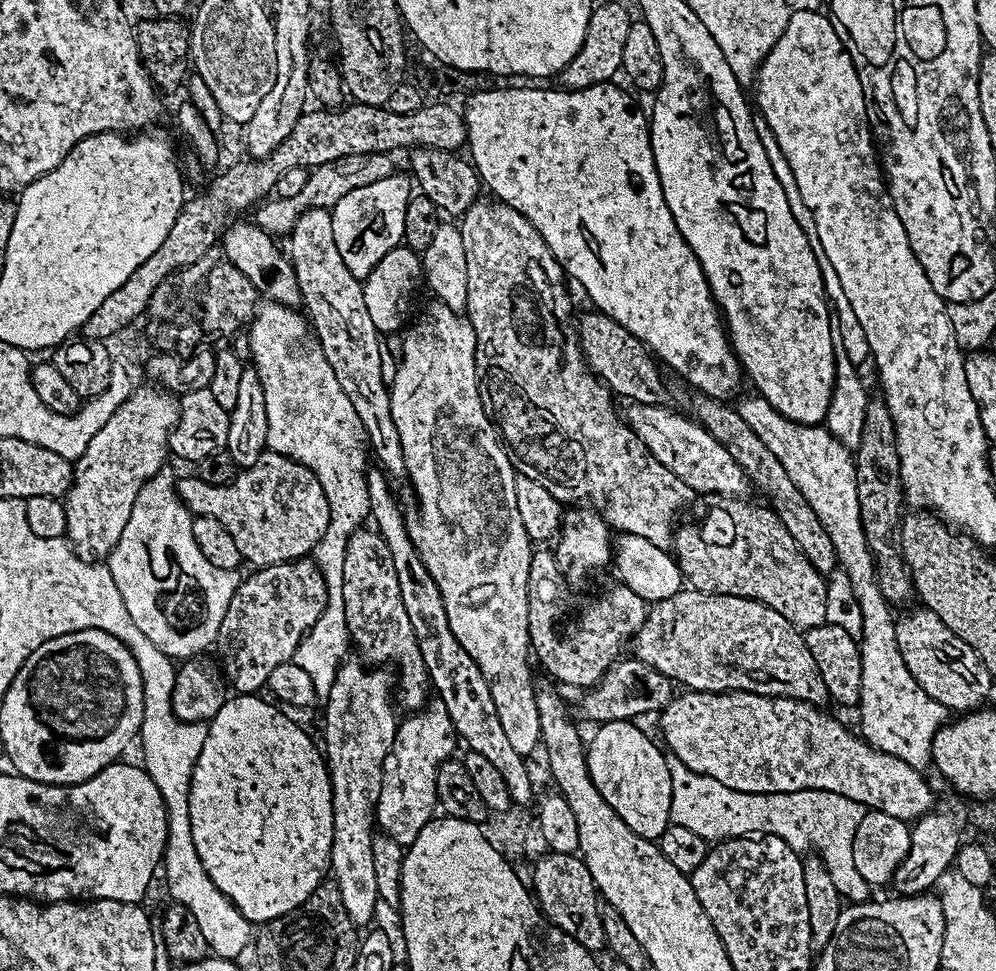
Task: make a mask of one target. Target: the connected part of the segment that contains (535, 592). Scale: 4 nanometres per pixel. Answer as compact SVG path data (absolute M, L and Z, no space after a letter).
M540 546L532 553L532 561L530 562L530 578L528 579L528 639L530 641L531 651L540 659L540 664L545 668L547 675L553 681L562 683L572 683L581 690L587 690L592 685L599 683L604 672L616 661L621 659L622 653L625 651L626 645L631 641L632 635L642 626L644 615L648 612L649 605L642 598L638 598L638 594L634 594L634 590L630 590L630 586L619 582L613 583L613 588L608 588L593 604L588 604L580 612L580 617L576 620L572 632L568 632L563 636L560 628L556 625L556 615L560 612L560 588L556 585L556 579L562 576L562 569L553 553L548 552L547 547Z

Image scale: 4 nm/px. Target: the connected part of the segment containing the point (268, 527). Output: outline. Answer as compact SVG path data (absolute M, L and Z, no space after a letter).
M265 450L249 468L237 471L228 484L208 485L189 474L176 480L176 491L189 512L218 518L230 530L241 561L249 560L256 568L307 557L330 522L330 506L314 470L271 450Z

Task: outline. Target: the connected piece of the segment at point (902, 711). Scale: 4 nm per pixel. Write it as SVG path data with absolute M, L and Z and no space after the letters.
M758 394L744 396L740 401L735 401L734 407L746 426L766 442L766 447L774 453L774 458L782 462L786 474L790 474L790 482L798 486L802 498L818 514L822 526L826 526L826 534L830 534L830 542L834 542L834 550L839 567L844 567L848 575L848 584L856 595L856 608L860 611L860 632L858 631L858 643L860 645L860 661L862 662L862 686L860 687L860 711L859 735L863 736L868 743L873 744L878 750L886 754L894 754L894 758L902 758L910 766L923 769L927 765L932 751L932 739L938 729L949 719L949 709L944 708L918 686L914 674L906 670L906 662L902 662L902 654L898 650L898 638L896 637L896 620L892 612L893 605L886 598L882 598L882 590L876 585L876 562L872 559L872 551L866 542L866 534L862 530L862 518L858 510L858 482L856 481L856 461L853 453L842 444L824 426L818 424L799 424L798 422L778 414L766 398Z

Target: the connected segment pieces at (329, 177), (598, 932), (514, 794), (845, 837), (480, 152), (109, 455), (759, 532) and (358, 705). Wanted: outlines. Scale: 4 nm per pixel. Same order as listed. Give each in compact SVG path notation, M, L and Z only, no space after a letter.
M366 152L364 154L350 154L332 162L320 164L308 173L308 181L300 193L294 196L273 197L259 203L255 209L254 221L264 231L273 236L286 236L292 231L293 224L307 208L331 209L350 190L358 186L366 186L393 173L393 157L386 152Z
M545 851L545 856L540 856L536 860L536 865L532 868L532 880L530 879L530 888L534 893L534 899L540 905L540 911L544 913L544 919L551 927L561 928L570 938L587 948L589 952L599 953L599 948L605 947L604 931L602 930L602 918L600 917L601 897L596 891L596 883L586 867L583 859L579 855L570 853L556 853Z
M379 467L367 469L368 507L370 520L375 531L386 542L390 550L390 558L394 562L394 570L398 574L398 587L402 590L402 602L406 602L406 614L410 614L410 626L414 626L414 634L418 638L418 646L422 650L422 658L428 667L428 679L435 695L446 706L446 714L450 714L450 722L461 741L468 743L473 752L482 754L506 778L506 786L510 786L510 798L513 805L531 805L532 776L528 773L525 757L510 746L506 738L506 730L502 730L502 722L498 718L498 710L494 706L494 698L490 694L490 686L482 674L482 670L462 650L458 638L450 630L450 622L446 618L446 606L442 602L442 594L430 578L430 570L422 562L418 550L408 533L409 521L396 505L392 488L388 485L389 477Z
M671 754L666 755L666 766L670 770L671 823L687 826L694 830L694 834L702 834L702 838L709 842L753 834L777 836L798 853L804 854L811 850L826 866L831 881L841 883L840 844L844 844L845 853L851 854L854 850L854 834L866 811L863 804L826 790L774 794L730 790L730 786L722 786L718 778L710 778L706 774L690 770L686 762Z
M616 82L606 84L595 84L582 90L573 92L553 88L488 88L473 91L465 97L466 123L468 126L468 138L466 141L466 152L470 157L470 163L476 169L480 177L481 185L489 188L495 199L508 204L514 210L526 217L532 225L542 234L546 246L554 254L554 258L560 267L564 269L569 277L572 276L584 287L584 292L593 300L599 311L606 313L614 322L626 326L634 338L638 338L648 347L653 357L665 360L674 371L678 372L684 379L696 387L703 395L728 398L732 388L736 388L742 381L742 369L740 359L732 350L732 341L729 340L726 325L722 319L722 313L716 306L716 300L712 297L712 291L708 285L706 274L686 238L678 230L670 210L666 206L666 198L662 194L662 186L658 178L658 170L654 166L654 154L650 142L650 120L636 109L636 104L616 85Z
M160 386L133 387L120 408L90 438L86 450L74 461L72 484L63 497L66 540L76 555L89 562L107 557L122 536L134 498L144 481L155 476L169 455L168 439L180 417L180 405L171 391Z
M711 494L697 499L690 508L692 520L681 523L672 538L681 577L698 592L754 598L778 610L795 628L822 626L829 619L827 579L798 550L771 507L760 504Z
M345 659L341 663L339 670L336 672L336 681L328 691L324 704L324 744L322 740L322 755L328 766L328 776L332 779L332 809L334 810L334 834L332 835L332 858L330 861L330 876L336 881L338 891L342 893L342 906L346 906L346 914L350 914L353 924L363 926L363 924L371 925L376 914L376 902L379 900L378 882L374 878L374 854L372 850L372 838L374 835L374 813L376 810L376 799L378 798L378 790L382 790L382 766L386 754L390 750L390 746L396 737L396 725L398 716L392 713L394 709L394 696L390 689L393 687L394 680L391 675L387 676L387 671L381 670L376 666L365 666L359 659Z

